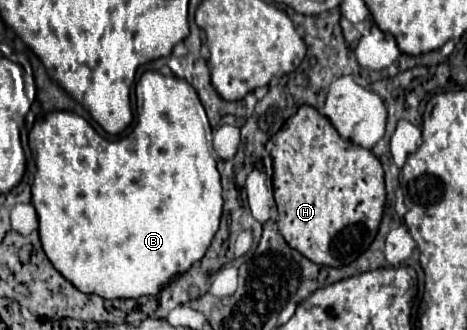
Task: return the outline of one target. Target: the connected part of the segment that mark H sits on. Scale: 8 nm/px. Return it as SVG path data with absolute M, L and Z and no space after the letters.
M300 106L298 112L286 120L282 130L270 138L268 146L274 160L272 184L280 214L278 228L284 240L316 264L344 266L354 262L372 244L382 220L386 192L380 160L370 150L340 138L328 118L312 106Z

